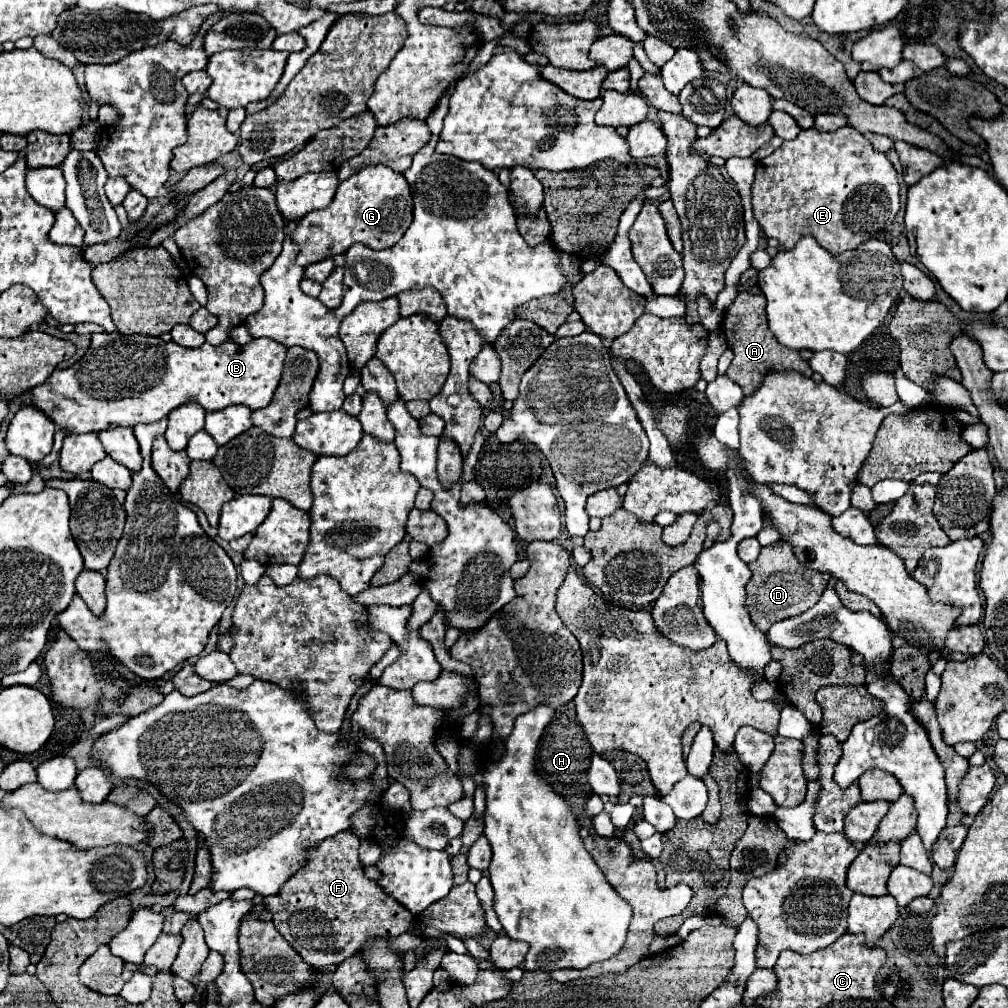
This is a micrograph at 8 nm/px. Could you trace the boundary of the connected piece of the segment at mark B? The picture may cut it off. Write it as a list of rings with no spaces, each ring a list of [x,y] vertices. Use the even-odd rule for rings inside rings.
[[[92,334],[90,350],[70,368],[54,370],[50,378],[28,390],[32,406],[42,410],[56,426],[66,432],[86,434],[86,432],[102,432],[110,426],[128,426],[136,424],[152,424],[162,416],[172,412],[174,408],[186,402],[198,402],[206,412],[224,410],[232,404],[244,404],[250,410],[258,410],[270,404],[282,374],[282,362],[286,358],[286,348],[280,342],[270,338],[256,338],[244,346],[226,340],[220,346],[212,346],[204,342],[200,348],[182,348],[174,342],[164,342],[158,336],[142,336],[142,334]]]

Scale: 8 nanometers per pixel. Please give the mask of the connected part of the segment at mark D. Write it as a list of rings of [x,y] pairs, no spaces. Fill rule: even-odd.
[[[784,540],[762,548],[760,556],[750,564],[750,570],[752,570],[752,580],[748,582],[746,588],[748,590],[746,604],[752,620],[764,632],[768,632],[768,628],[774,622],[802,614],[808,608],[812,608],[820,600],[824,586],[828,586],[830,582],[830,574],[820,574],[816,570],[800,566],[796,554],[792,554],[792,546],[788,546],[788,542]]]

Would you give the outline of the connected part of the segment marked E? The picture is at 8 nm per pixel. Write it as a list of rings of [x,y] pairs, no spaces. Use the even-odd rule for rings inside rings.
[[[850,126],[836,132],[820,132],[816,128],[802,130],[798,138],[782,142],[778,150],[756,164],[756,180],[752,186],[754,216],[768,238],[776,238],[784,248],[792,248],[800,236],[814,236],[828,252],[842,254],[858,248],[862,242],[884,232],[900,208],[898,176],[886,154],[872,150],[872,144]]]

